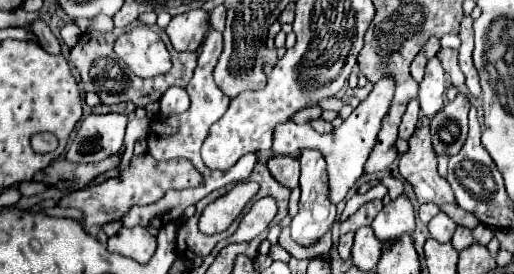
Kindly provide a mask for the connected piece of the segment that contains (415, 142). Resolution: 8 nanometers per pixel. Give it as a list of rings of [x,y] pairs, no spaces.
[[[418,127],[414,131],[414,135],[410,137],[410,149],[408,149],[408,153],[404,153],[400,157],[400,165],[398,167],[400,167],[400,175],[414,187],[418,203],[436,203],[442,213],[446,213],[452,221],[456,221],[458,225],[464,225],[468,229],[474,229],[480,223],[474,215],[466,213],[454,201],[454,193],[450,189],[450,183],[444,177],[438,175],[438,171],[436,171],[436,153],[434,153],[432,143],[430,143],[430,129],[428,127]]]

